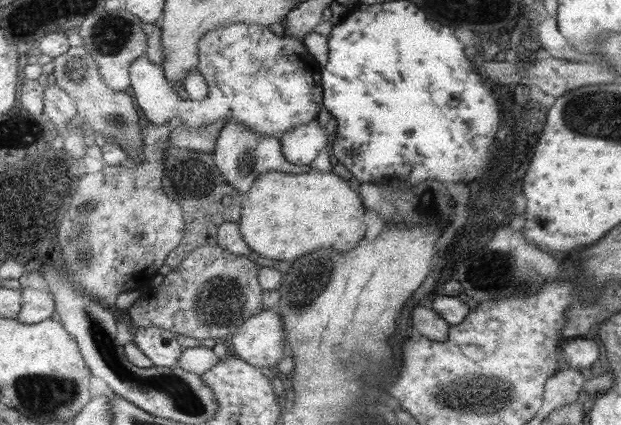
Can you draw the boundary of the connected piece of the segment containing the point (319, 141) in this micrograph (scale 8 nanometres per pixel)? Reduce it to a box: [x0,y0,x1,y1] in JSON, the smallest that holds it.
[281,119,328,165]

